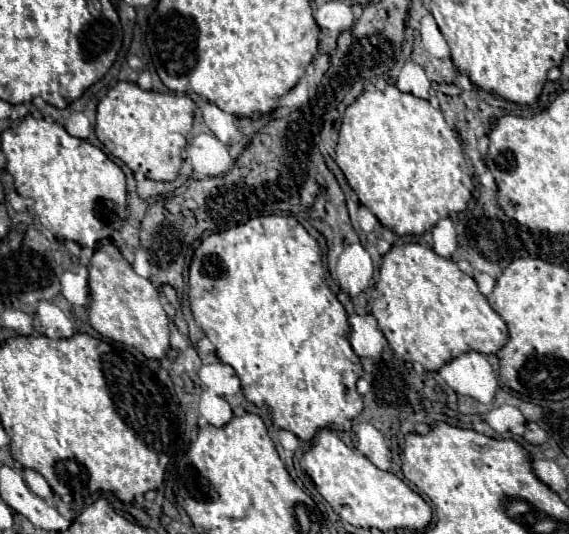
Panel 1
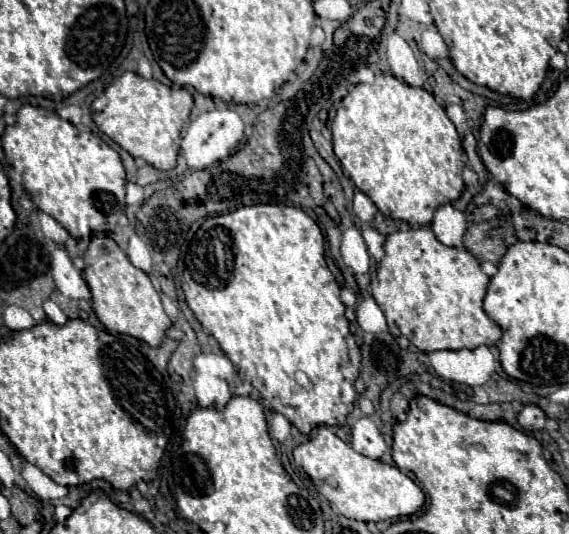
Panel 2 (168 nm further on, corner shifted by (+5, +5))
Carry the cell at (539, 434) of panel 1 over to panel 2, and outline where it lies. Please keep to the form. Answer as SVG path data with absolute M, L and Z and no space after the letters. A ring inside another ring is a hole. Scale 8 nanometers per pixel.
M526 404L520 414L518 414L518 422L522 424L524 430L534 432L534 430L542 430L544 422L546 422L546 414L542 408L534 406L534 404Z

